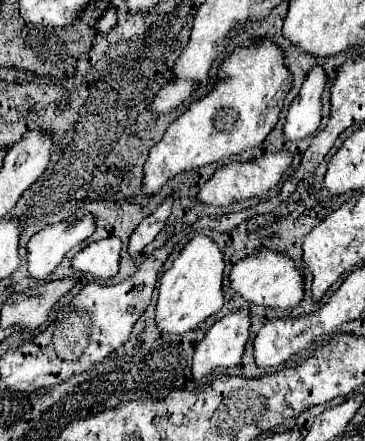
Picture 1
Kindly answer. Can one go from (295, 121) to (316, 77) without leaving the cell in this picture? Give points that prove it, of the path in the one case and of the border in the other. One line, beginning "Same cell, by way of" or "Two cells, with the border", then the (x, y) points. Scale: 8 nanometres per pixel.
Same cell, by way of (306, 101)

